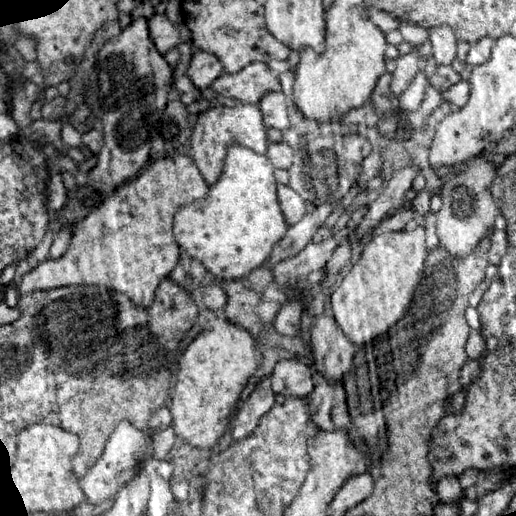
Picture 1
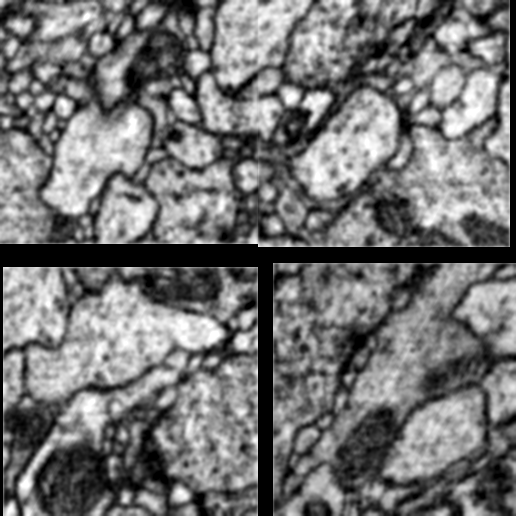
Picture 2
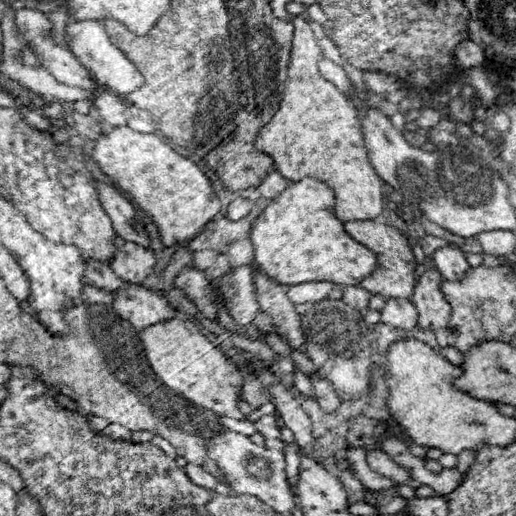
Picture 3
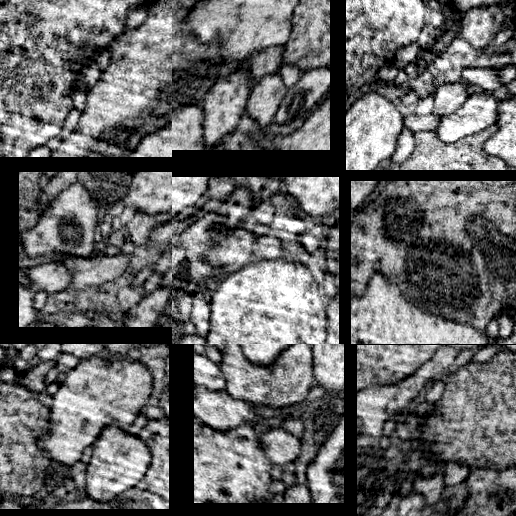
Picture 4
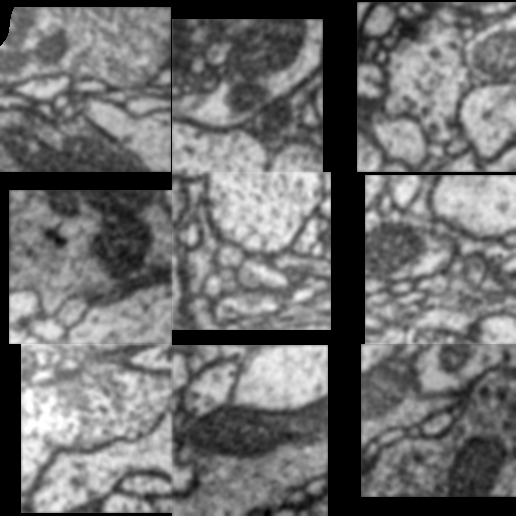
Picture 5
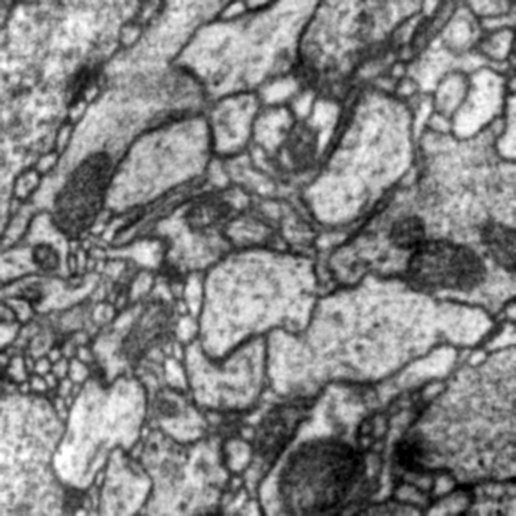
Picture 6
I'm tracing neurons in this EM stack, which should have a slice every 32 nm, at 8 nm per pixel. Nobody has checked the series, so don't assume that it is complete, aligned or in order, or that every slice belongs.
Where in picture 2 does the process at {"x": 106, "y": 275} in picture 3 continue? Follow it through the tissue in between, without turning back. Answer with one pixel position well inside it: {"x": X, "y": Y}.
{"x": 268, "y": 83}

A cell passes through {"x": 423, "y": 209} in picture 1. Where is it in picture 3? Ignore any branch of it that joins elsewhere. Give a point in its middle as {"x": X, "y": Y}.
{"x": 267, "y": 426}

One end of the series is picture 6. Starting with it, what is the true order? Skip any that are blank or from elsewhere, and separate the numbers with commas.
6, 2, 4, 5, 3, 1

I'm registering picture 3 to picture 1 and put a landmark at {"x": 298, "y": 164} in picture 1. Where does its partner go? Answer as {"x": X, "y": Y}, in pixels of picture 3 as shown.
{"x": 346, "y": 309}

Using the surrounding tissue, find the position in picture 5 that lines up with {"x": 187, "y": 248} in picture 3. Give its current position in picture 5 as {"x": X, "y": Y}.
{"x": 192, "y": 298}

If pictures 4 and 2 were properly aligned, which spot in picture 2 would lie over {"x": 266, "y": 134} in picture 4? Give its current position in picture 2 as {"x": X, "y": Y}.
{"x": 270, "y": 151}

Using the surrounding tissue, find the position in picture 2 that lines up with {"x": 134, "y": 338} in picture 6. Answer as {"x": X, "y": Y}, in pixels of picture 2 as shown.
{"x": 133, "y": 72}

